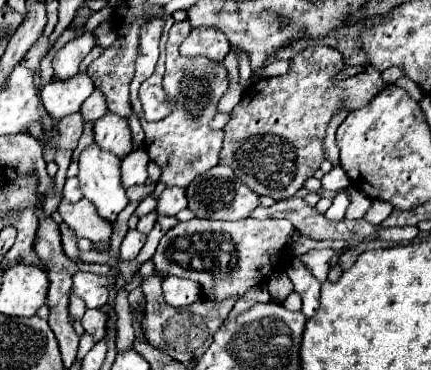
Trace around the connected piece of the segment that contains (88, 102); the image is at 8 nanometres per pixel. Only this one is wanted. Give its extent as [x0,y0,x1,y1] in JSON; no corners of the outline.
[81,87,107,121]

